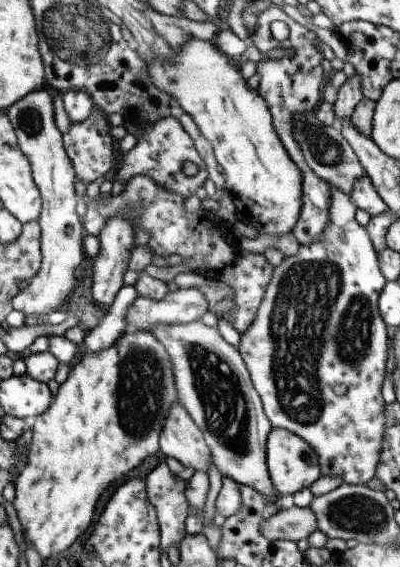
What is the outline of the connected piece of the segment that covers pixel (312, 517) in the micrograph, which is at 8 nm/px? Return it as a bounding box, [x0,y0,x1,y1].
[258,506,318,541]

